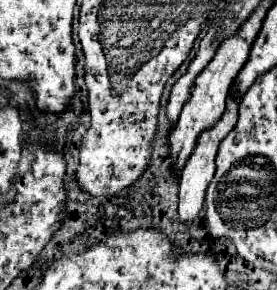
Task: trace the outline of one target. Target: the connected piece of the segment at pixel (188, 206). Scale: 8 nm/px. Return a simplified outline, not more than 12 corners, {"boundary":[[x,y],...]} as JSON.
{"boundary":[[238,101],[204,129],[180,177],[180,221],[194,221],[214,177],[220,141],[238,121]]}

